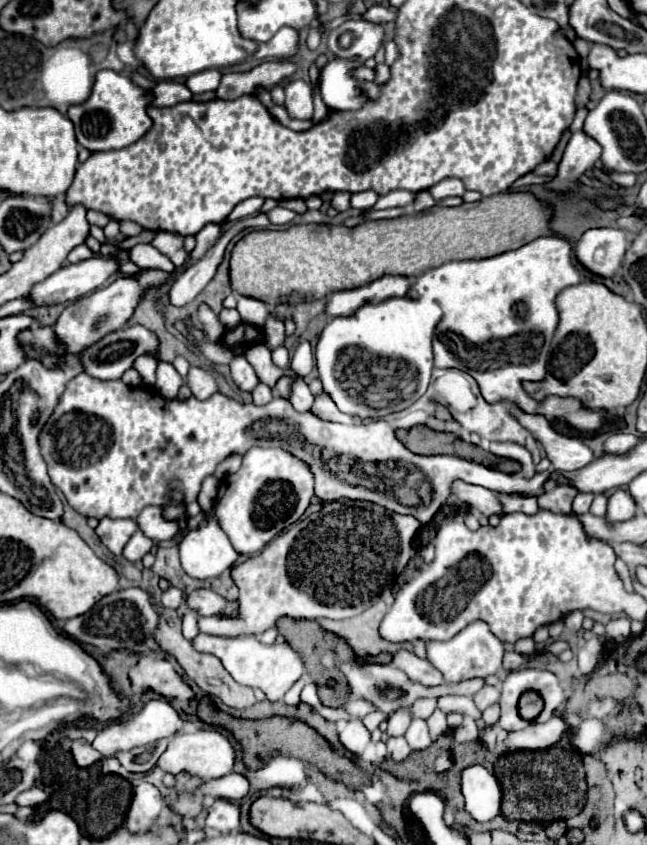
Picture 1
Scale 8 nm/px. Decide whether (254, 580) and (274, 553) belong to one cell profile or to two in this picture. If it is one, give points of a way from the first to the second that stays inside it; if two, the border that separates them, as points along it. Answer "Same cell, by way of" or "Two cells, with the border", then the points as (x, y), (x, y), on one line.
Same cell, by way of (265, 569)

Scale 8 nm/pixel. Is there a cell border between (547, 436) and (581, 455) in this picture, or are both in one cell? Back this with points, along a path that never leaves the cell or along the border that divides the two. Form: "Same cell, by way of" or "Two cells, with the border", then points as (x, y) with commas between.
Same cell, by way of (577, 458)

